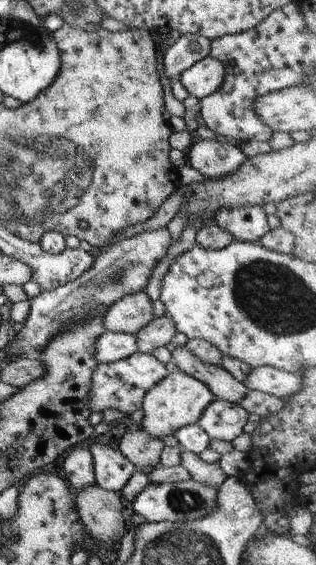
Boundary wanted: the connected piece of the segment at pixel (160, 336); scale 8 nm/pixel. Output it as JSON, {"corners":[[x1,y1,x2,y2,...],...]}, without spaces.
{"corners":[[156,317,134,334,136,337,136,352,151,353,154,349,165,347,176,333,172,319]]}

